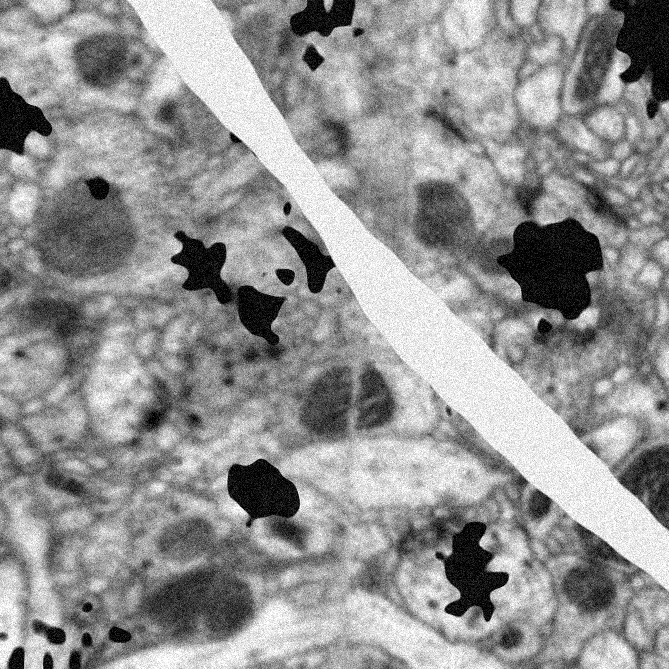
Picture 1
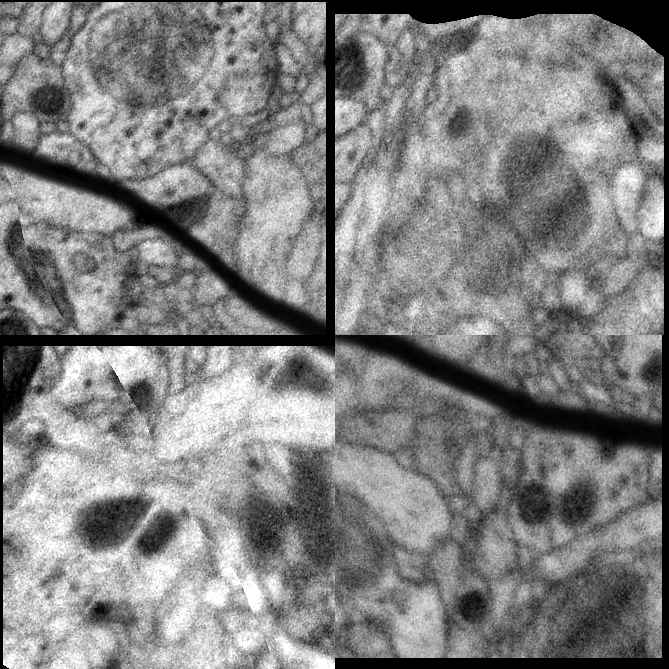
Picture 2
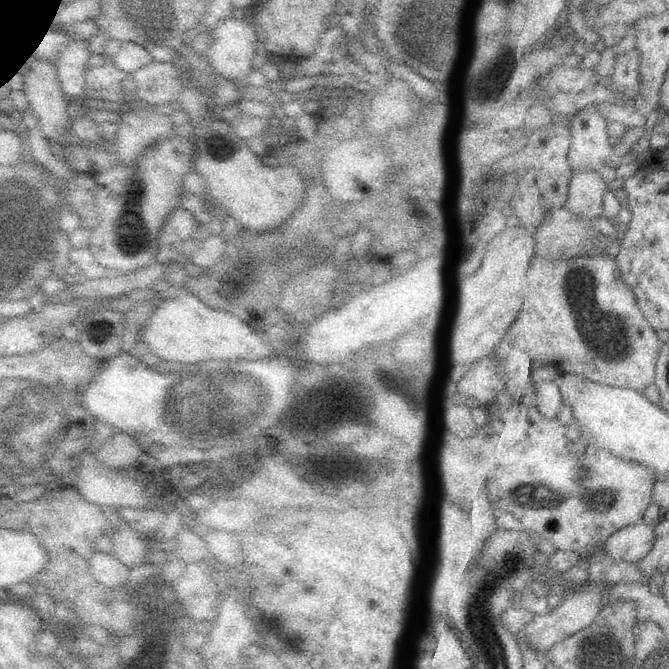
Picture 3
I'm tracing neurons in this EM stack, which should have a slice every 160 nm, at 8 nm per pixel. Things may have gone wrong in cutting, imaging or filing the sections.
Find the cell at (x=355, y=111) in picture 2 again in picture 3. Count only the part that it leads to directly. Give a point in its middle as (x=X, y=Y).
(x=591, y=150)

